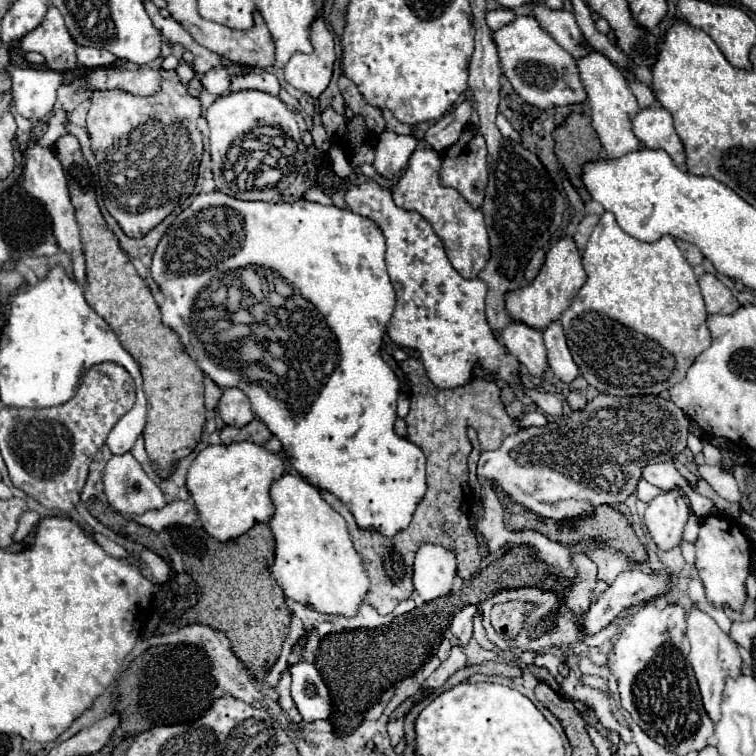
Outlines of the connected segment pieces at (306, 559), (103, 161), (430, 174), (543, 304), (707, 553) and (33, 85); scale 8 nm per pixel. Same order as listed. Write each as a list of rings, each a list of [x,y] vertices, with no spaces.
[[[283,474],[271,486],[271,498],[275,504],[275,516],[269,526],[277,542],[271,570],[283,594],[321,614],[353,618],[369,592],[369,578],[361,554],[353,548],[343,516],[335,512],[319,496],[319,490],[301,476]]]
[[[165,70],[163,90],[149,98],[141,98],[123,90],[105,90],[91,94],[87,130],[91,136],[91,150],[95,154],[101,154],[97,156],[97,162],[103,202],[129,238],[143,238],[191,196],[197,180],[199,160],[203,154],[201,132],[197,130],[197,118],[201,116],[201,110],[201,102],[187,92],[187,84],[183,84],[175,72]]]
[[[415,148],[411,154],[403,178],[395,184],[395,204],[403,210],[419,212],[441,238],[445,254],[451,266],[467,280],[477,278],[489,260],[489,238],[481,208],[473,208],[455,188],[441,186],[441,154],[433,148]]]
[[[565,236],[559,242],[555,242],[545,258],[545,264],[541,268],[541,272],[537,274],[537,278],[533,282],[529,282],[527,286],[515,290],[515,292],[507,292],[505,294],[505,310],[507,316],[515,322],[523,322],[535,330],[547,328],[547,324],[555,322],[561,318],[561,314],[569,308],[569,304],[573,302],[575,294],[579,292],[579,288],[585,284],[587,274],[581,266],[581,254],[573,242],[573,238]]]
[[[719,516],[703,518],[695,548],[697,548],[695,566],[705,586],[707,600],[713,602],[715,606],[731,606],[733,610],[741,610],[747,598],[745,578],[749,576],[749,568],[751,568],[753,546],[743,534],[743,530],[739,528],[739,524],[735,520],[727,520]]]
[[[13,68],[11,80],[11,94],[17,112],[29,120],[39,120],[51,112],[57,88],[63,84],[63,74],[57,70]]]

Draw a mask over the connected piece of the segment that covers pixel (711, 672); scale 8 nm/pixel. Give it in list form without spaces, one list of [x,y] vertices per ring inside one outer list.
[[[691,608],[691,612],[687,614],[687,638],[691,642],[691,652],[689,652],[689,662],[693,666],[693,672],[695,672],[695,678],[697,678],[697,684],[699,684],[699,690],[701,690],[701,698],[703,698],[703,706],[707,710],[707,716],[713,720],[713,722],[719,722],[721,718],[721,710],[719,710],[719,704],[721,704],[721,698],[723,698],[723,688],[725,688],[725,680],[727,678],[737,678],[743,674],[743,660],[739,656],[739,650],[737,650],[737,642],[725,634],[717,622],[701,612],[699,608]]]

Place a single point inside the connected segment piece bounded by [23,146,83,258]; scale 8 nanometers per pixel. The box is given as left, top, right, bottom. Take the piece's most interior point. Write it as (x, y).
(43, 178)

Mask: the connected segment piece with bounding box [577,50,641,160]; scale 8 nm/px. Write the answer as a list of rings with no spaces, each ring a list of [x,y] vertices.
[[[591,50],[587,56],[579,58],[577,66],[581,70],[581,80],[587,90],[587,102],[591,108],[591,124],[605,148],[605,154],[607,154],[605,158],[615,160],[629,152],[639,150],[641,140],[633,134],[631,122],[639,114],[641,108],[635,100],[635,96],[631,94],[623,72],[609,58],[605,58],[601,52],[595,52],[595,50]]]

